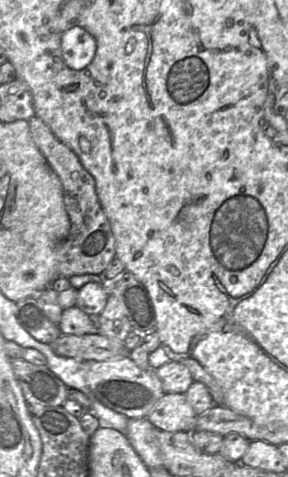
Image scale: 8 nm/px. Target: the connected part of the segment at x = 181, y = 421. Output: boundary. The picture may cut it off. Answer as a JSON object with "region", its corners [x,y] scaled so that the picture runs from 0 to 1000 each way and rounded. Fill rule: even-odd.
{"region":[[[569,824],[507,874],[545,899],[667,906],[684,868],[632,824]]]}

